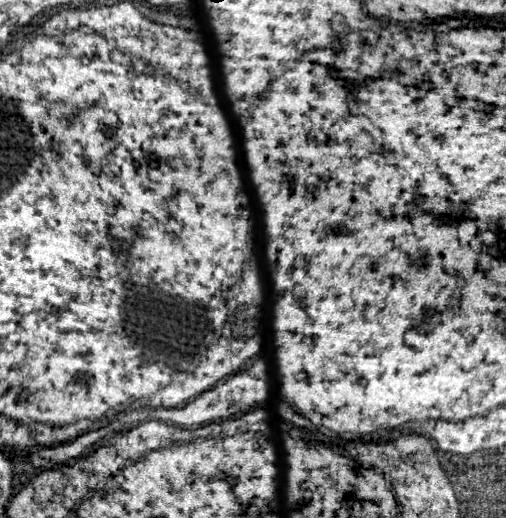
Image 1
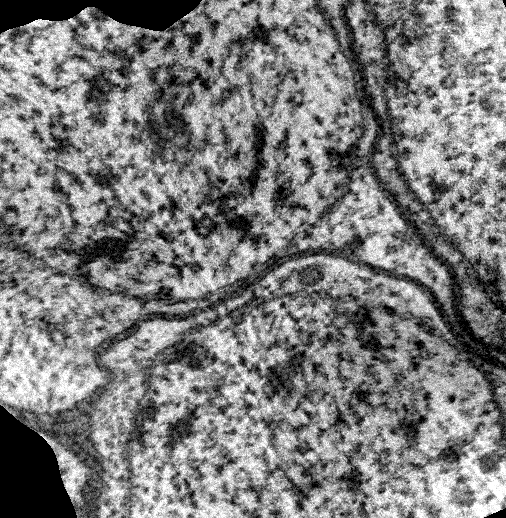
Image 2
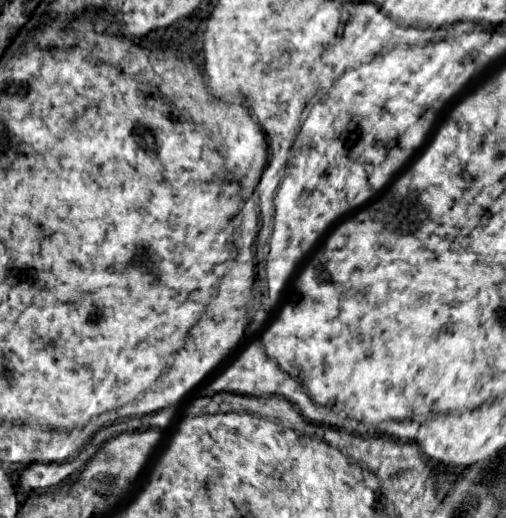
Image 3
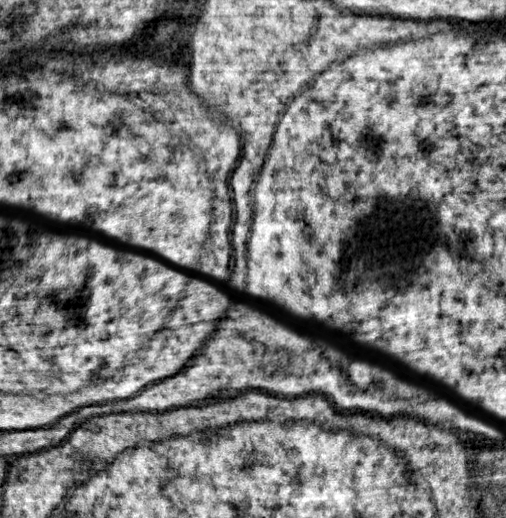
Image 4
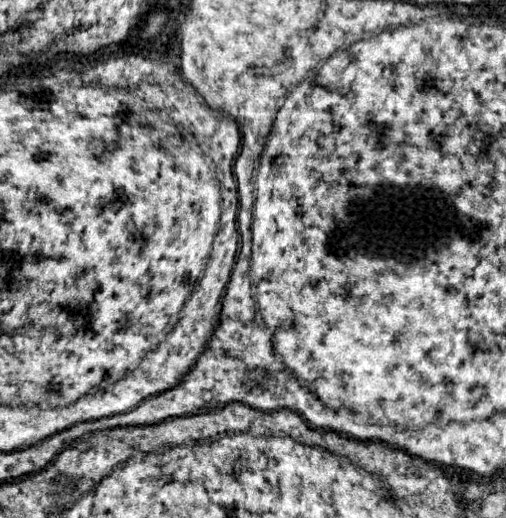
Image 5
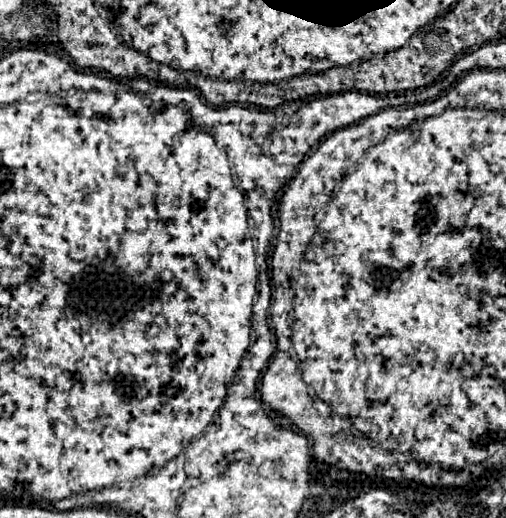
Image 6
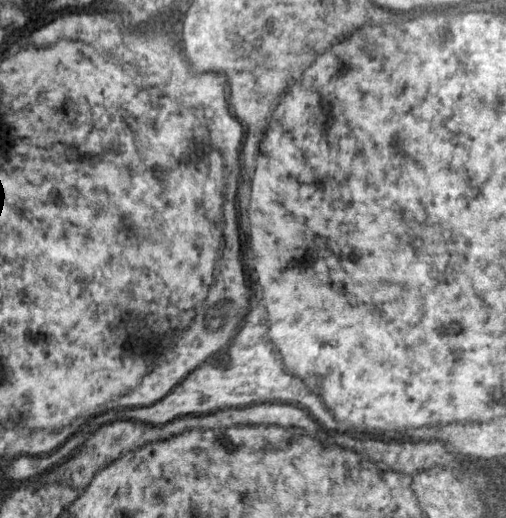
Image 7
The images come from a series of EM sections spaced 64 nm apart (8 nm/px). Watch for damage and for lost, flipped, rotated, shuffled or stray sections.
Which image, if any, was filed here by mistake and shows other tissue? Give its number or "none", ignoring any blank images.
none

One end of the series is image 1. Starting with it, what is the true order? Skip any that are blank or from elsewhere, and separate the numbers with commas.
1, 7, 2, 3, 6, 4, 5

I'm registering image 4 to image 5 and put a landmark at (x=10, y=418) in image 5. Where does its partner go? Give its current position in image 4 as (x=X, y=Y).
(x=17, y=401)

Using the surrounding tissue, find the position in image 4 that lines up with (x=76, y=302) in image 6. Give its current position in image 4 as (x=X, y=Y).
(x=424, y=219)

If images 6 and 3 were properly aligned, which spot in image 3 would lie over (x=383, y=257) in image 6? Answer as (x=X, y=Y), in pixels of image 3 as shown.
(x=137, y=277)

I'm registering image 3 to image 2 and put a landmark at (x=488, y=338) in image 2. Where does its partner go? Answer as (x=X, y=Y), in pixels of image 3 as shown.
(x=117, y=445)

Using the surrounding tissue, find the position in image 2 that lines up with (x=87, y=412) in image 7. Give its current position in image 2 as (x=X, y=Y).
(x=463, y=354)

